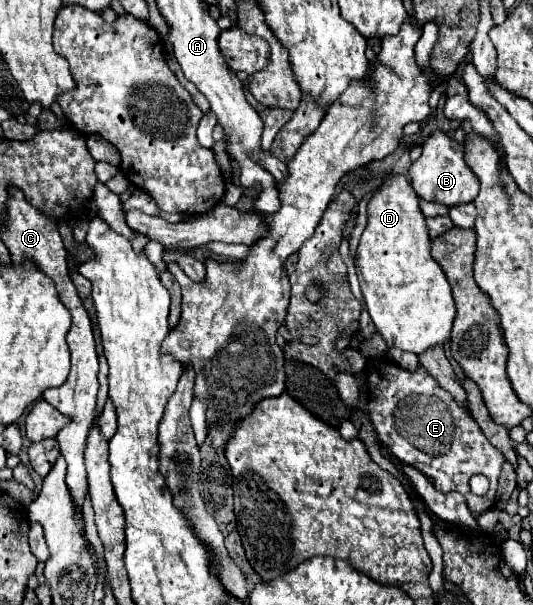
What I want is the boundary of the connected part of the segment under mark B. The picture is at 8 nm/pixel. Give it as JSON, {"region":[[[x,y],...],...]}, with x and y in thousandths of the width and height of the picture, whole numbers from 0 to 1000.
{"region":[[[818,215],[803,225],[803,231],[792,241],[788,261],[780,268],[773,268],[765,288],[769,288],[777,317],[792,331],[826,334],[837,340],[886,334],[901,314],[901,298],[893,294],[893,288],[882,281],[882,274],[871,264],[871,241],[863,241],[852,228],[844,228],[829,215]]]}

